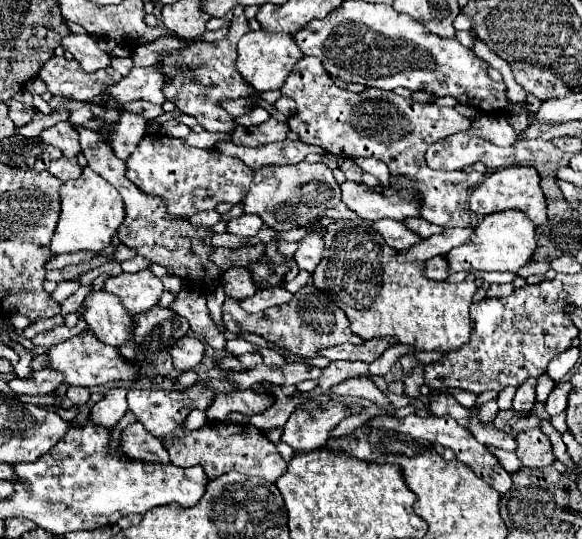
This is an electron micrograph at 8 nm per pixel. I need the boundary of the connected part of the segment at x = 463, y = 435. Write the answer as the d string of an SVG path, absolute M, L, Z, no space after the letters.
M408 415L406 419L374 417L374 419L368 421L368 425L394 429L394 431L400 431L400 433L408 433L408 435L412 435L414 439L426 439L426 441L430 441L430 443L434 443L434 445L438 443L438 445L450 447L462 463L466 463L478 477L482 477L482 479L484 479L490 487L494 487L498 493L506 493L506 491L512 487L512 477L510 477L510 473L498 463L498 459L486 449L486 445L478 443L468 429L464 429L462 425L458 425L458 423L456 423L454 419L450 419L450 417L434 417L434 415L428 417L428 419L422 419L422 417L418 417L418 415Z

